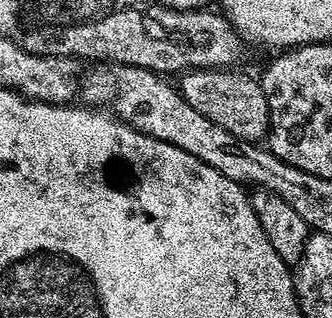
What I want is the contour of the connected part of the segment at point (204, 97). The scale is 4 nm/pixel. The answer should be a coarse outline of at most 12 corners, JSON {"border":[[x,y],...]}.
{"border":[[197,68],[178,77],[185,102],[238,140],[267,135],[262,83]]}

